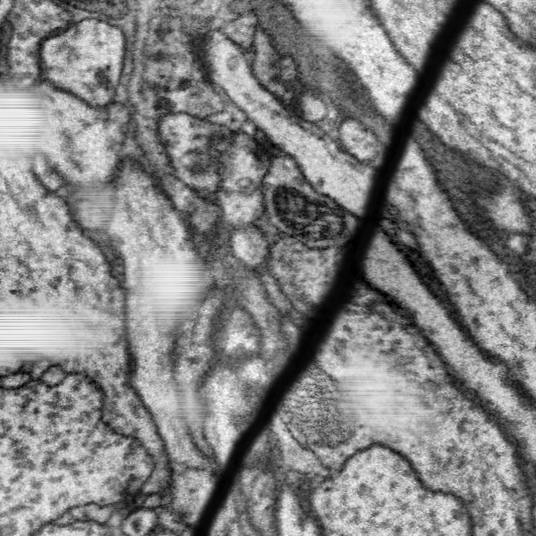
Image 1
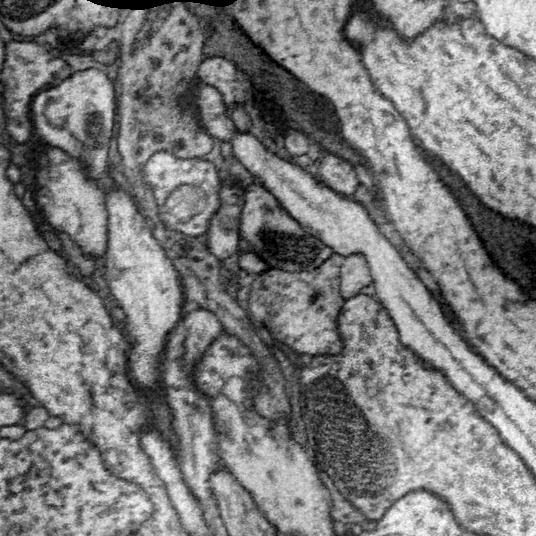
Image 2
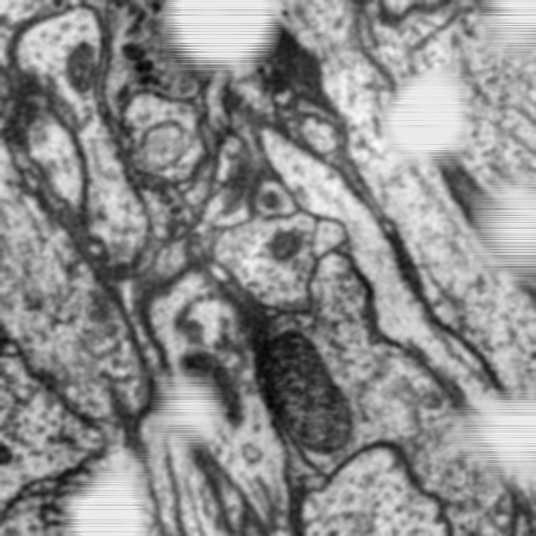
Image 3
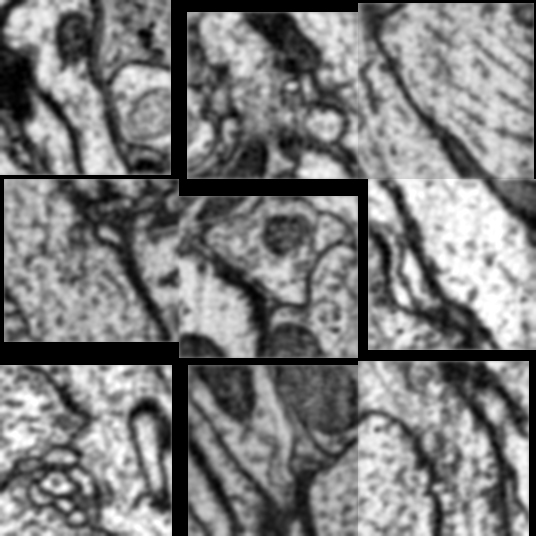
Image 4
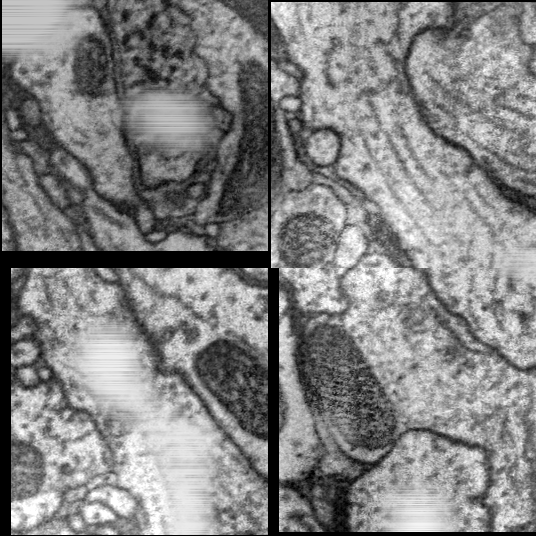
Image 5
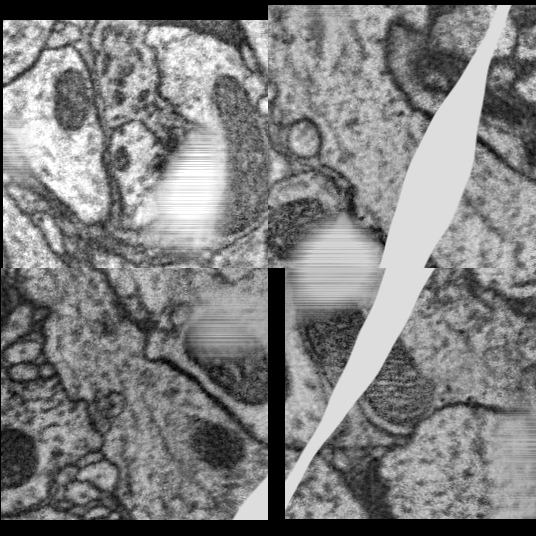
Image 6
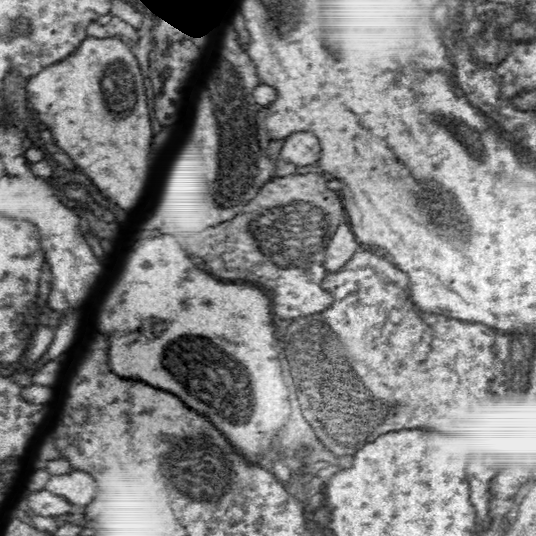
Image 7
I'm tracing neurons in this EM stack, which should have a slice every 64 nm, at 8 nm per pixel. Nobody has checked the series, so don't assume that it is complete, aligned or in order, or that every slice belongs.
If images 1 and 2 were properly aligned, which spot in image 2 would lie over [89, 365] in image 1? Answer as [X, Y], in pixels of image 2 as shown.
[87, 411]

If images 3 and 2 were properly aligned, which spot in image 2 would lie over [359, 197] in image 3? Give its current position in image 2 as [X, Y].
[383, 237]

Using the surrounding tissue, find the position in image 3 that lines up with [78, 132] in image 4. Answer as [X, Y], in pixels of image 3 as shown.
[87, 164]

